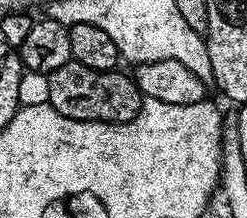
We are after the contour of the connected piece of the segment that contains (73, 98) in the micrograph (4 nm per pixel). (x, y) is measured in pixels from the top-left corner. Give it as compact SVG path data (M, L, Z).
M73 60L64 63L60 68L56 68L56 72L49 75L49 105L56 112L60 112L60 116L68 116L72 120L80 120L81 122L131 122L140 112L142 107L143 96L138 91L138 85L134 83L133 77L129 73L121 74L121 69L97 70L96 68L88 68L84 64Z

